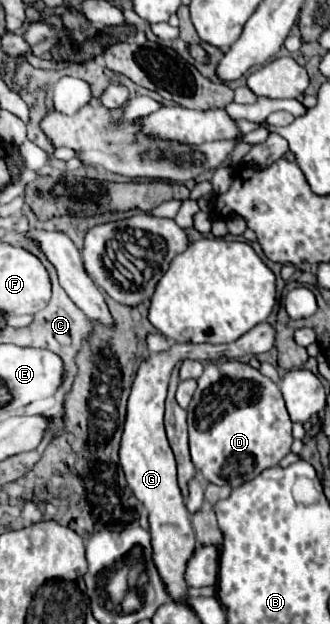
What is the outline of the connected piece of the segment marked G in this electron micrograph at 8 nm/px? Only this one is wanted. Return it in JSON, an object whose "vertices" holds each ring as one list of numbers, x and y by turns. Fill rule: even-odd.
{"vertices":[[266,322,254,326,244,336,240,336,236,342,230,344,170,344,168,350,148,356,140,362,138,374,132,382,132,390,126,404,126,422,124,432,120,440,120,466,124,470,128,488,134,492,134,496,146,506,148,510,148,522,150,522,150,538,152,538,152,558,158,568,158,574,174,602,188,604,188,584,184,580,186,564,192,558,196,550,196,538,194,530,190,526,190,516,184,506,184,498,176,484,176,462,174,454,170,450,170,444,166,442,164,432,164,400,168,390,170,372,176,366,178,360,194,358,194,360,222,360,222,358,240,358,246,354,262,354,274,348,274,328]]}

